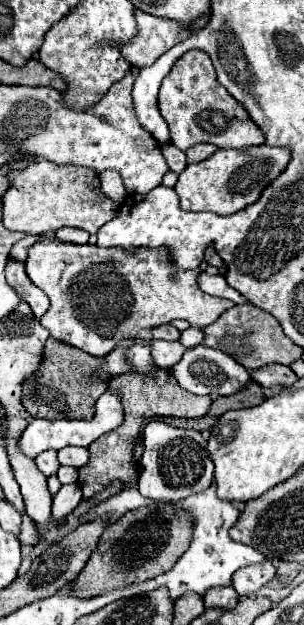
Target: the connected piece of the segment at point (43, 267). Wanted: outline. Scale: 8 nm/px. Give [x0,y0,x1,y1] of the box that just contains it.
[24,237,234,357]

